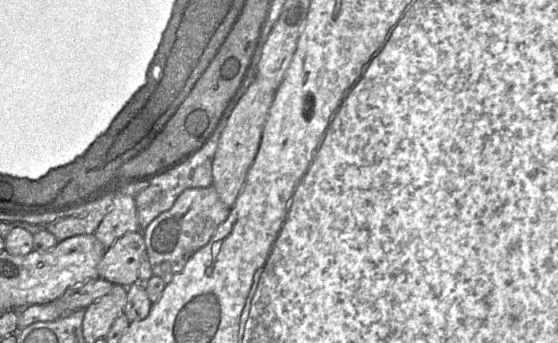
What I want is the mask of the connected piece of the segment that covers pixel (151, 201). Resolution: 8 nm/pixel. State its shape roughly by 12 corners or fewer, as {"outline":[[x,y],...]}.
{"outline":[[228,104],[200,150],[166,169],[134,197],[141,230],[186,189],[212,186],[212,164]]}

